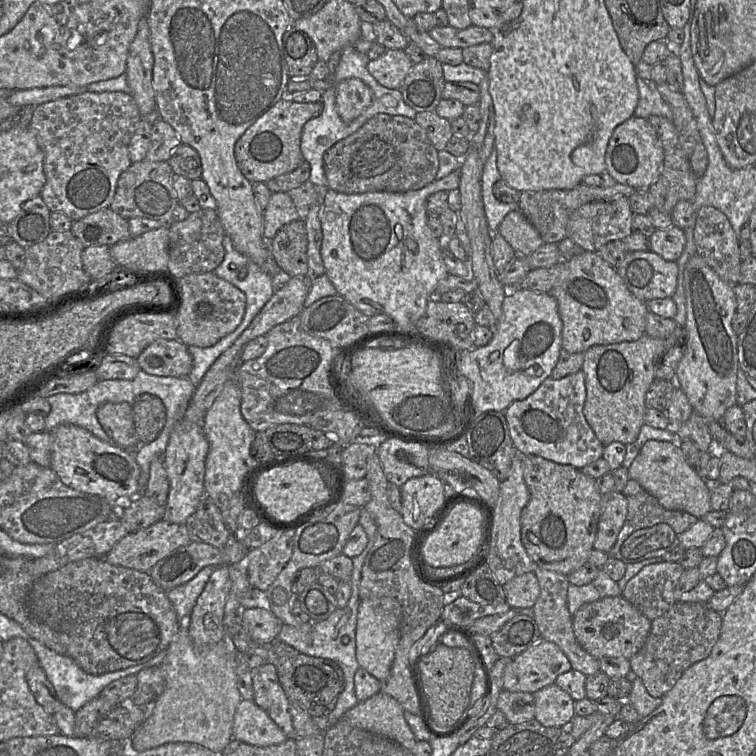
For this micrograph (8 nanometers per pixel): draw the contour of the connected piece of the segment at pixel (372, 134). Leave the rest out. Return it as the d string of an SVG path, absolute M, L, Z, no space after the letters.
M377 114L349 137L324 153L328 189L344 194L405 193L434 180L439 170L438 151L426 131L406 116Z

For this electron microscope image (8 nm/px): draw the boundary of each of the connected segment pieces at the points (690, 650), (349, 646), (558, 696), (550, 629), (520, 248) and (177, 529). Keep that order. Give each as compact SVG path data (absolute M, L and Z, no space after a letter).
M679 601L675 602L664 615L652 620L651 630L644 645L630 659L632 672L642 680L651 696L662 698L673 688L686 669L710 655L720 636L722 614L710 609L707 603L684 603Z
M361 507L360 509L359 524L362 525L368 536L368 543L361 554L352 558L353 571L350 578L352 592L347 605L343 608L337 608L327 619L314 622L312 645L307 644L302 638L301 631L291 625L283 624L280 633L276 637L276 639L287 643L301 653L331 659L337 662L342 668L345 677L345 687L339 695L335 708L327 716L329 727L335 725L349 709L359 702L355 693L355 673L360 668L356 656L356 626L360 605L360 580L365 558L374 545L376 534L376 523L365 507Z
M555 683L534 693L535 719L546 727L567 728L575 716L575 701Z
M536 567L534 573L540 585L540 594L533 606L534 619L540 630L542 639L558 645L569 659L572 669L591 676L600 672L599 660L584 650L578 643L572 625L573 616L569 612L567 593L570 585L568 575Z
M519 209L505 216L495 234L502 236L520 256L532 254L544 243Z
M161 519L147 528L127 534L104 556L111 565L147 572L157 562L192 541L189 524L175 524Z

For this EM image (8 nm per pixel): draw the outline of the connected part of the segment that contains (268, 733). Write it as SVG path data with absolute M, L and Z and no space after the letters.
M242 699L237 707L232 737L253 746L272 746L285 742L288 737L253 700Z

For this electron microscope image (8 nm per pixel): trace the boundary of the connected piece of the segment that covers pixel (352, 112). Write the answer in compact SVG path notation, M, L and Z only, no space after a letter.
M348 78L336 86L335 103L340 118L352 122L372 103L372 90L358 78Z

